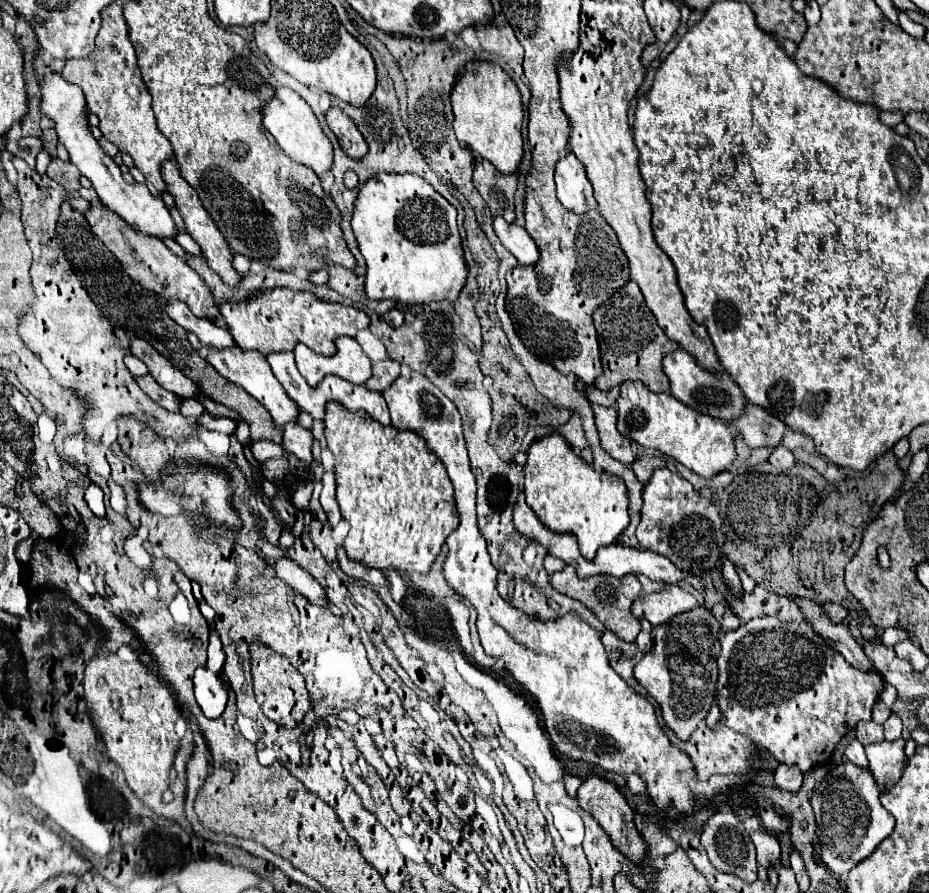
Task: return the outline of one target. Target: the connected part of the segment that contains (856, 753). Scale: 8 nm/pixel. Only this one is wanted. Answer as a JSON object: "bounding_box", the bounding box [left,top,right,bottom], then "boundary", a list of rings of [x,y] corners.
{"bounding_box":[846,740,868,768],"boundary":[[[852,740],[850,744],[848,744],[848,748],[846,748],[846,758],[852,762],[852,764],[856,764],[856,766],[860,766],[860,768],[868,768],[868,758],[866,758],[866,752],[864,752],[864,746],[858,742],[858,740]]]}

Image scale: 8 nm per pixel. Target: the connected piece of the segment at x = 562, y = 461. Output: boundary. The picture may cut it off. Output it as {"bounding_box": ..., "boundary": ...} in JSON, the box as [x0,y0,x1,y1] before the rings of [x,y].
{"bounding_box":[524,434,628,558],"boundary":[[[560,434],[538,438],[526,452],[524,492],[526,504],[534,510],[538,520],[552,532],[570,532],[578,538],[580,552],[594,558],[596,550],[618,540],[628,526],[628,498],[624,482],[608,472],[596,472],[580,456],[568,448]]]}

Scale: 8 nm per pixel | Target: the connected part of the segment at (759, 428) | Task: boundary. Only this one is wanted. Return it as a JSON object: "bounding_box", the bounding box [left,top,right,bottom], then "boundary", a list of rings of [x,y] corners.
{"bounding_box":[730,402,786,448],"boundary":[[[750,402],[738,418],[730,420],[730,424],[742,434],[744,442],[750,448],[776,448],[786,430],[786,426],[780,420],[776,420],[772,414],[764,412],[764,408]]]}

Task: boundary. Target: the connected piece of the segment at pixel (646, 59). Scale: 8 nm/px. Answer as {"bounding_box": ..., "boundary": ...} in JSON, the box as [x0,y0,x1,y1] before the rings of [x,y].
{"bounding_box":[642,42,660,68],"boundary":[[[654,42],[654,44],[648,44],[646,48],[644,48],[644,52],[642,52],[642,64],[644,64],[644,68],[648,68],[650,66],[650,62],[656,58],[660,54],[660,46],[658,46],[658,42]]]}

